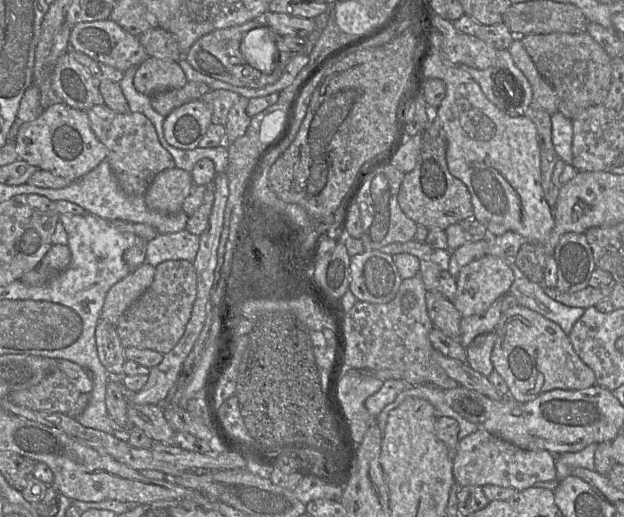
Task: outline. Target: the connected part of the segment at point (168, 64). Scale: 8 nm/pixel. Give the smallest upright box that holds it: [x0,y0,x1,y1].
[134,56,187,97]

